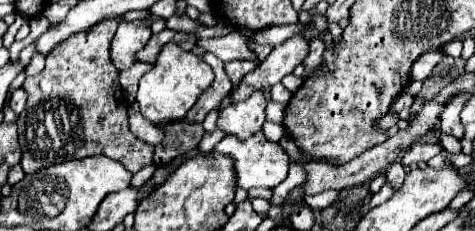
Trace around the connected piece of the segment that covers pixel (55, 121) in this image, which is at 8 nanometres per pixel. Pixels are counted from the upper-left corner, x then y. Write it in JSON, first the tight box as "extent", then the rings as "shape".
{"extent":[16,16,154,174],"shape":[[[116,16],[94,24],[92,30],[72,34],[48,52],[44,70],[28,76],[22,84],[28,92],[28,104],[16,126],[22,146],[20,164],[26,174],[96,154],[122,162],[132,174],[152,164],[154,146],[138,140],[128,128],[128,102],[118,84],[118,70],[114,70],[108,54],[118,24],[120,18]]]}

